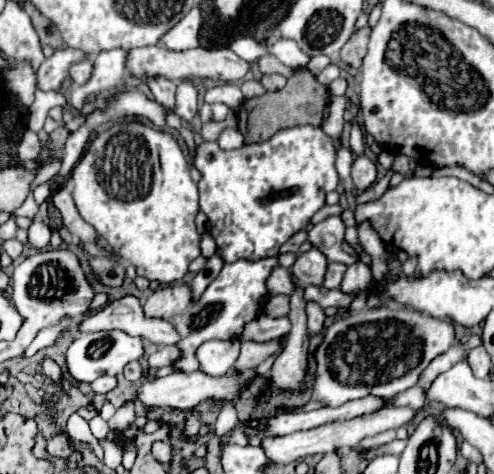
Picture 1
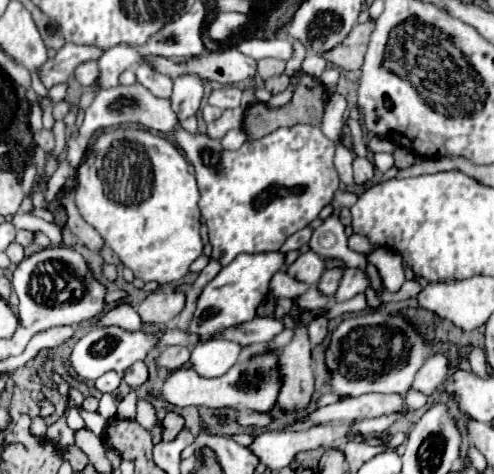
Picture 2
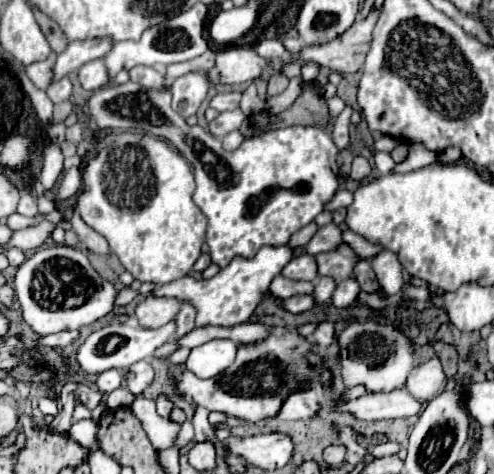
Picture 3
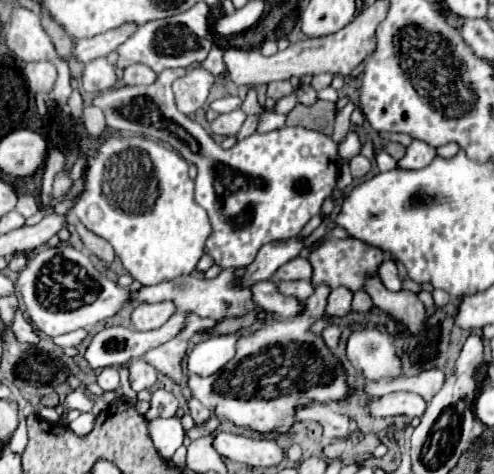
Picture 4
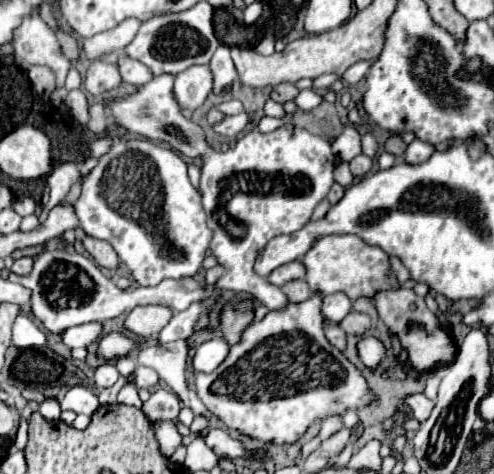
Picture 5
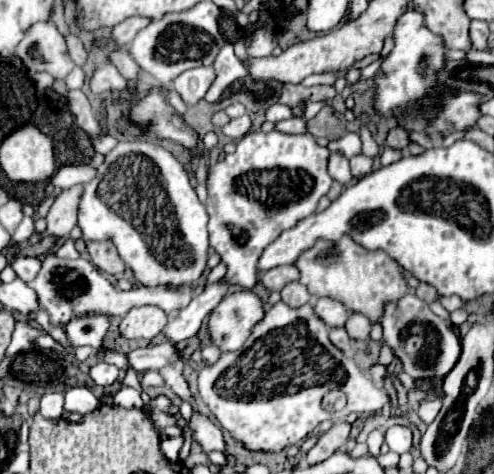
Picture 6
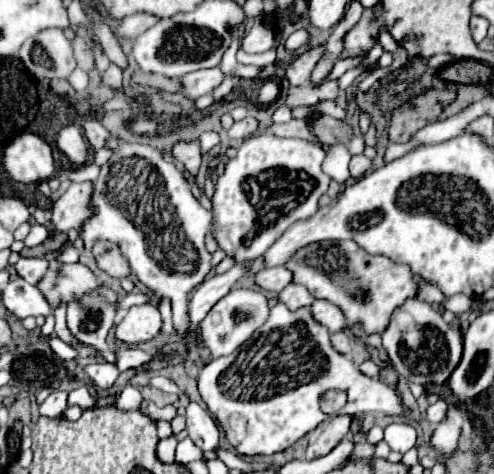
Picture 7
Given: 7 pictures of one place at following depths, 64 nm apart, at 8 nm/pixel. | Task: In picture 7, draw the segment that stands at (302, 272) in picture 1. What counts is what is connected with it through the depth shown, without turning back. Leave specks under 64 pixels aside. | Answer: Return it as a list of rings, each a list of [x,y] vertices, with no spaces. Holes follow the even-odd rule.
[[[276,266],[276,268],[264,268],[256,274],[256,284],[264,290],[270,290],[270,292],[282,292],[290,282],[292,282],[294,274],[284,268],[284,266]]]

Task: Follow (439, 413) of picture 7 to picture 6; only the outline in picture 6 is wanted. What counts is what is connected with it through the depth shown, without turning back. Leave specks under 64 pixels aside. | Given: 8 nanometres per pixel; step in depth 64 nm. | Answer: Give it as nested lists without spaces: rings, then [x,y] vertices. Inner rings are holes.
[[[422,400],[418,406],[418,416],[430,424],[436,418],[436,412],[440,410],[440,400]]]

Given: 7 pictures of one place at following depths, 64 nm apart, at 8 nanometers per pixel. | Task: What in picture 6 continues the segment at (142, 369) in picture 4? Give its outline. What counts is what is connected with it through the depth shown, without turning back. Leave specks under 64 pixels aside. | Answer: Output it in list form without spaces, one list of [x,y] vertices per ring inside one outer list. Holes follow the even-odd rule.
[[[146,370],[146,372],[142,372],[140,384],[142,384],[142,388],[148,388],[148,386],[164,386],[164,380],[162,380],[162,376],[158,372]]]

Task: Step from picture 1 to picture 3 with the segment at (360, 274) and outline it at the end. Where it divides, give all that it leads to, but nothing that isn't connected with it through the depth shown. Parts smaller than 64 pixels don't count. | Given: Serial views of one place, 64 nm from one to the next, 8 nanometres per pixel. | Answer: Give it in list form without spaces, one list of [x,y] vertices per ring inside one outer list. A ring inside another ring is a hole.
[[[350,276],[350,278],[342,280],[342,282],[336,286],[336,290],[334,290],[334,294],[332,294],[332,304],[334,304],[336,308],[346,308],[348,304],[352,304],[352,302],[356,300],[356,296],[360,294],[360,290],[362,290],[362,288],[360,288],[356,276]]]

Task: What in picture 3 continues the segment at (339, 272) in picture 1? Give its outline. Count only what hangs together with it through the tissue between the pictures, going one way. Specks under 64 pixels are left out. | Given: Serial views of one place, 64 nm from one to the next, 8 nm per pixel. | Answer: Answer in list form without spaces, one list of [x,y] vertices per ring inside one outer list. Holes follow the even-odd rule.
[[[320,276],[320,278],[316,280],[316,286],[314,286],[314,300],[316,300],[316,304],[328,304],[334,290],[336,290],[334,278],[330,278],[330,276]]]

